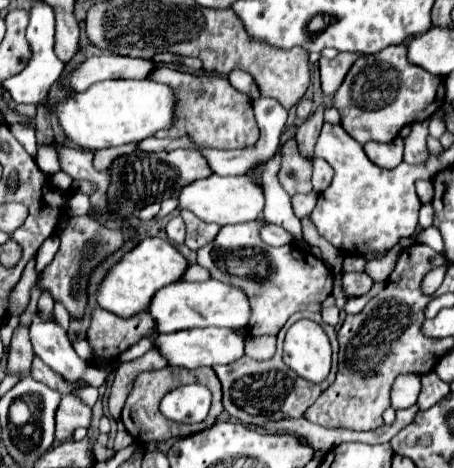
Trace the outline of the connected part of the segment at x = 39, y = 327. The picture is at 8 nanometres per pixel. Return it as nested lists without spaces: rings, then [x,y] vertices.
[[[34,316],[30,326],[30,338],[34,354],[40,356],[66,382],[93,382],[95,387],[104,384],[108,372],[102,372],[92,364],[80,360],[68,340],[68,332],[62,330],[54,318],[44,322]]]

